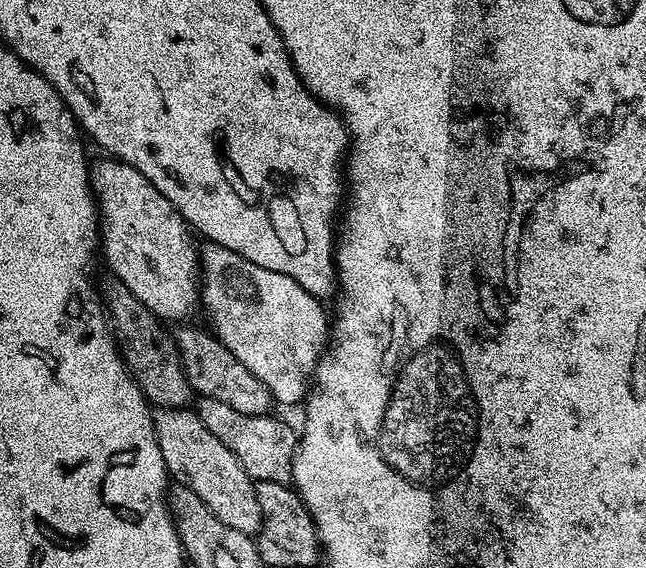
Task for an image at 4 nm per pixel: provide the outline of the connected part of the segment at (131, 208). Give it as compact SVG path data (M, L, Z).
M100 158L100 160L91 165L90 168L90 183L92 186L92 194L96 201L96 206L98 209L98 244L104 247L104 260L108 263L108 268L117 276L119 283L126 289L129 297L138 302L142 302L149 308L152 313L162 322L169 322L168 320L180 320L176 322L184 322L187 316L192 316L195 312L198 312L198 301L200 298L200 257L198 255L198 244L192 241L192 236L194 237L193 229L190 227L187 220L181 212L176 209L171 202L165 198L154 185L147 180L141 172L134 170L134 166L129 164L121 164L119 160L115 158Z

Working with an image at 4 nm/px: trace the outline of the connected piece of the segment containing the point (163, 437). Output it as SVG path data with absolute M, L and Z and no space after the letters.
M160 410L154 416L156 422L156 441L162 450L164 465L168 468L169 477L175 483L185 484L206 506L216 515L218 522L226 522L226 526L234 530L242 530L242 534L252 536L259 533L262 522L262 510L256 502L256 484L252 477L244 473L244 468L238 458L225 445L216 443L216 439L205 430L200 423L199 415L192 410Z

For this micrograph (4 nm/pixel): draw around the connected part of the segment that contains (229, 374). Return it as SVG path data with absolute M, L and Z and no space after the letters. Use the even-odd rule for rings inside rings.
M188 326L175 329L174 339L184 373L197 397L214 398L251 416L266 416L273 411L274 401L270 390L261 380L254 378L254 374L250 374L250 370L246 370L246 366L242 366L242 362L238 362L238 358L234 358L234 354L230 354L230 350L226 350L211 331L184 327Z

